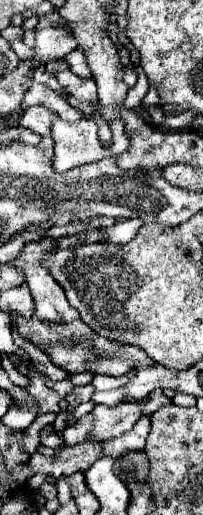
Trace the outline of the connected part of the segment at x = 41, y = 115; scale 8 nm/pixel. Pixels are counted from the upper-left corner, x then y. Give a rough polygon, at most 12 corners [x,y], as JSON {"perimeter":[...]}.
{"perimeter":[[32,106],[20,126],[48,134],[56,114],[46,106]]}

